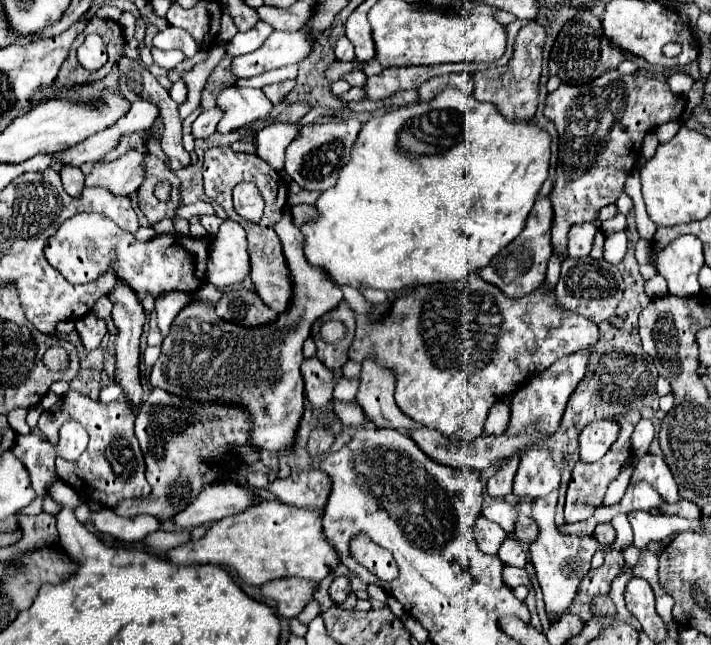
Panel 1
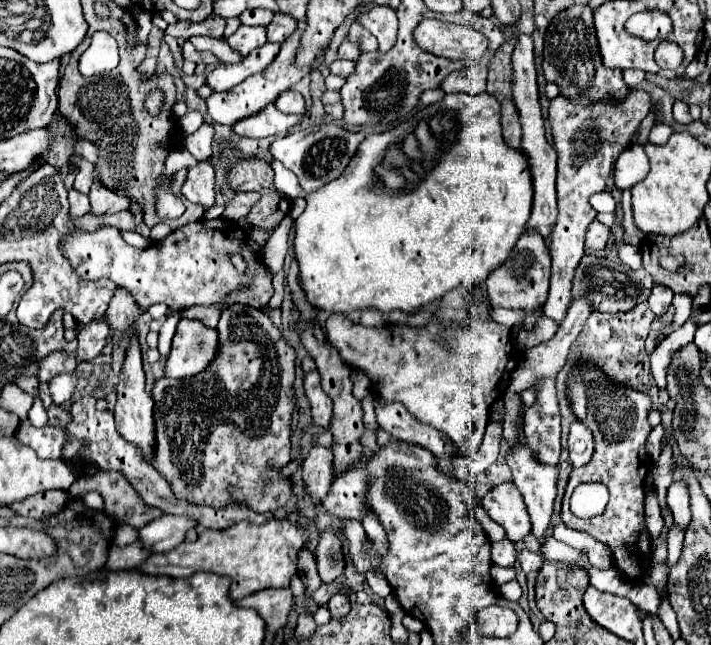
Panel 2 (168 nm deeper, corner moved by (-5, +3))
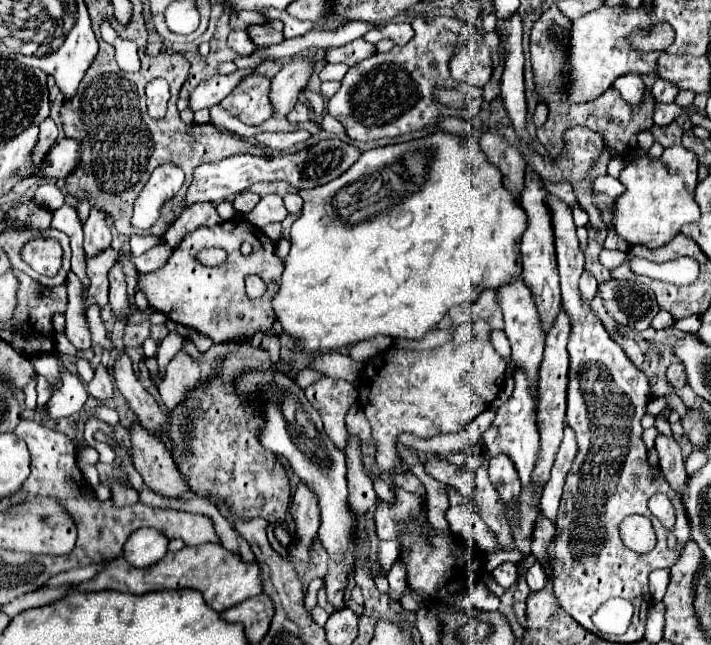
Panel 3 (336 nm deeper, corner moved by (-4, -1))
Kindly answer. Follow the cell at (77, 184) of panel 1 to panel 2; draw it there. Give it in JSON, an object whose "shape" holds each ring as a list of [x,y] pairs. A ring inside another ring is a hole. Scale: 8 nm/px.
{"shape":[[[69,189],[69,213],[73,217],[81,217],[85,213],[89,213],[91,205],[89,205],[89,197],[85,193],[79,193],[77,189]]]}

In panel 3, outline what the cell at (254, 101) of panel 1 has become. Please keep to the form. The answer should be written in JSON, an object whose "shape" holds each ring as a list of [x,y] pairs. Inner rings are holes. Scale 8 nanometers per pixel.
{"shape":[[[296,131],[296,133],[258,133],[256,141],[264,147],[276,149],[276,151],[288,151],[296,143],[302,143],[310,139],[308,131]]]}

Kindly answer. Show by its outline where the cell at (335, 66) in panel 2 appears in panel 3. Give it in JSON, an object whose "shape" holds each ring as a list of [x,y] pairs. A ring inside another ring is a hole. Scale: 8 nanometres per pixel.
{"shape":[[[328,63],[322,71],[320,71],[320,81],[342,81],[342,77],[346,75],[348,67],[344,63],[338,63],[338,65],[332,65]]]}

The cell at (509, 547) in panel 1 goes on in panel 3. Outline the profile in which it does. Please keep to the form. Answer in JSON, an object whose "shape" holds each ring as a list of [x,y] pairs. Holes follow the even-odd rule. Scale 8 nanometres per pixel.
{"shape":[[[534,561],[534,565],[526,571],[526,583],[528,583],[532,593],[544,589],[544,585],[546,585],[546,571],[544,571],[544,567],[538,561]]]}

